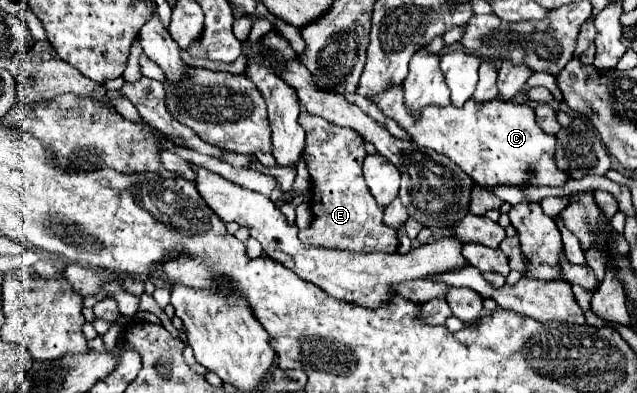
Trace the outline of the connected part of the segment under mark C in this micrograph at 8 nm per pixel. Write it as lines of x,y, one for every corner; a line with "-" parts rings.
401,88
387,90
375,104
383,110
385,116
395,118
401,128
405,128
411,140
417,146
437,150
451,158
465,174
469,174
477,184
483,186
563,186
571,180
571,174
557,168
555,146
557,138
539,130
535,122
535,112
527,104
519,102
499,102
491,100
485,104
475,102
473,98
465,106
427,106
419,120
403,106

